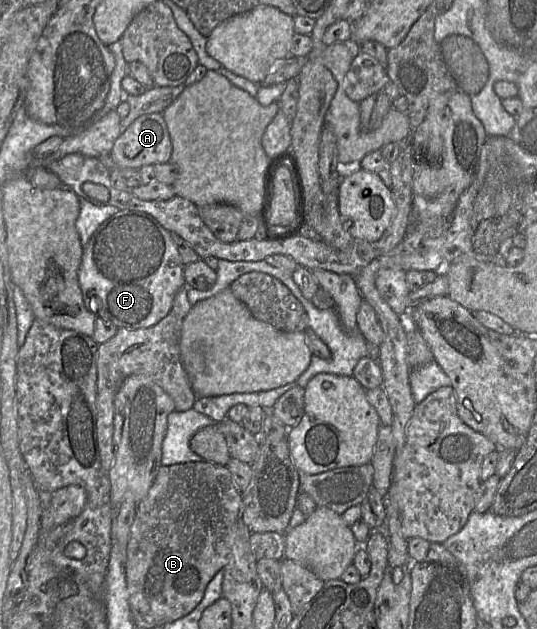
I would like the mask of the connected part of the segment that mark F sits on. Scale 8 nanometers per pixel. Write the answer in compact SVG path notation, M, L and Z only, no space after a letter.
M120 210L97 228L84 247L78 279L84 304L96 317L109 320L118 328L139 329L157 324L170 312L175 294L186 285L184 267L170 233L153 216Z

